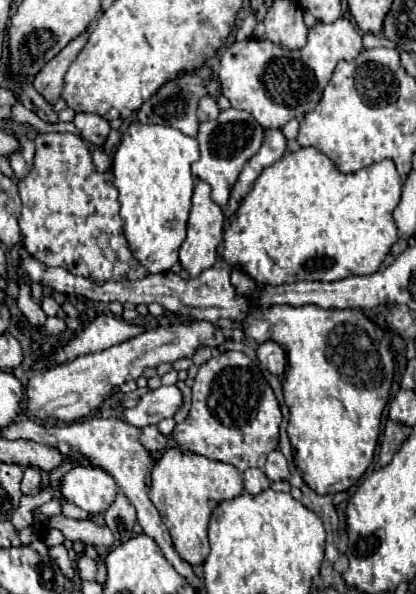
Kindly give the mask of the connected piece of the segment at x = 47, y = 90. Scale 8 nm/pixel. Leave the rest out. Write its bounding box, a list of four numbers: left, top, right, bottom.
[32,33,86,103]

